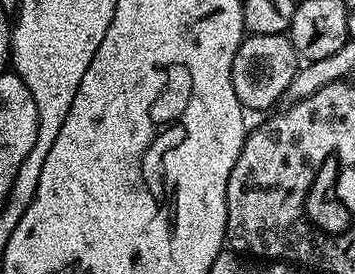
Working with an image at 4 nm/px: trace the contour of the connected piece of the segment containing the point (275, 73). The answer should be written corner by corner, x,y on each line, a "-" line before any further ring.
249,34
240,42
238,53
234,53
232,80
234,93
238,93
241,107
252,111
264,111
281,102
287,86
294,81
298,70
298,56
291,38
282,35

